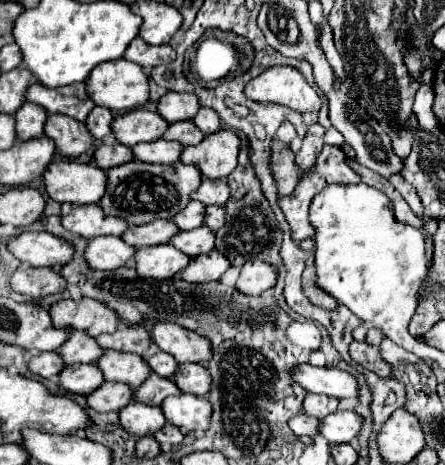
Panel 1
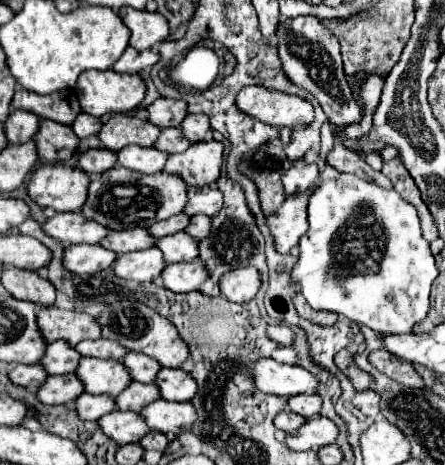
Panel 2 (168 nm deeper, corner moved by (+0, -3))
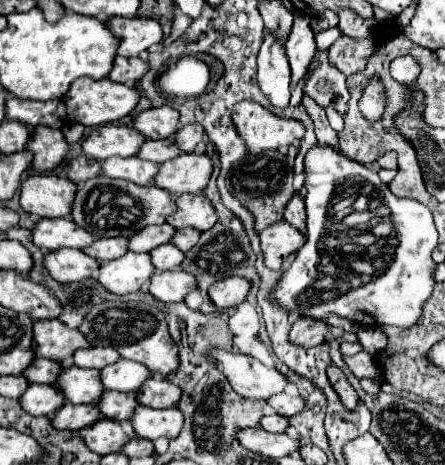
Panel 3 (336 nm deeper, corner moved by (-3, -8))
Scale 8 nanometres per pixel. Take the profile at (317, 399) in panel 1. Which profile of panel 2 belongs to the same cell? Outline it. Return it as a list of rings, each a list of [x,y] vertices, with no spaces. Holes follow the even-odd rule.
[[[318,393],[294,395],[294,397],[288,399],[288,407],[290,407],[294,413],[310,419],[310,417],[316,417],[316,415],[320,413],[320,409],[322,409],[322,397],[320,397]]]

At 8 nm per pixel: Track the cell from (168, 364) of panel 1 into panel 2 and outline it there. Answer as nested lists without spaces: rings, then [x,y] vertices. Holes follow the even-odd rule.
[[[130,351],[124,361],[122,361],[130,373],[132,373],[132,379],[134,381],[140,381],[140,383],[154,383],[156,377],[158,377],[158,371],[162,369],[160,363],[144,353],[136,353],[136,351]]]

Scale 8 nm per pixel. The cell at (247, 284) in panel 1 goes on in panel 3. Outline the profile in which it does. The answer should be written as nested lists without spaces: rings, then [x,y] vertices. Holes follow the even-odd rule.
[[[231,276],[225,280],[217,280],[217,284],[211,284],[209,298],[219,310],[227,310],[241,304],[247,292],[249,292],[249,282],[237,276]]]

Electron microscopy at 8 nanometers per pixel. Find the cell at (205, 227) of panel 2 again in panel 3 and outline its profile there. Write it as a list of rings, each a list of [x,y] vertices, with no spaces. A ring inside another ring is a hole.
[[[179,228],[169,242],[173,246],[177,246],[181,252],[187,252],[197,242],[197,236],[199,236],[199,232],[193,232],[193,228]]]

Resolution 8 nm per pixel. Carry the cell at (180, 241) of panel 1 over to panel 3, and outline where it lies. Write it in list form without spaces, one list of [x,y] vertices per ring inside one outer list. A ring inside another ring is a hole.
[[[161,244],[157,248],[153,248],[151,254],[151,262],[155,266],[155,270],[165,272],[165,270],[173,270],[179,268],[181,260],[183,260],[183,252],[179,248],[173,248],[173,244]]]

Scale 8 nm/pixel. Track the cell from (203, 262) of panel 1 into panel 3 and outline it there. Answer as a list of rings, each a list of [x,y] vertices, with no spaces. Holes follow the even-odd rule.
[[[175,268],[169,272],[153,272],[149,292],[159,302],[169,304],[169,302],[183,302],[185,294],[195,288],[197,284],[193,276],[189,276],[187,272],[181,272],[181,268]]]

